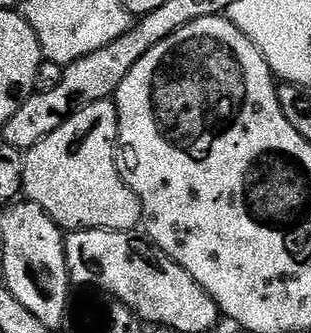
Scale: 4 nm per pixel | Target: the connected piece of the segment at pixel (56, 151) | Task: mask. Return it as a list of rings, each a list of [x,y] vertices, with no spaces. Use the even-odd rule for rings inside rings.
[[[114,99],[84,104],[66,117],[63,124],[53,130],[53,134],[26,149],[23,158],[22,195],[41,206],[41,210],[45,210],[45,214],[53,217],[55,223],[64,230],[100,228],[114,232],[135,232],[143,224],[143,207],[137,194],[133,194],[133,190],[119,173],[118,142],[119,115]]]

